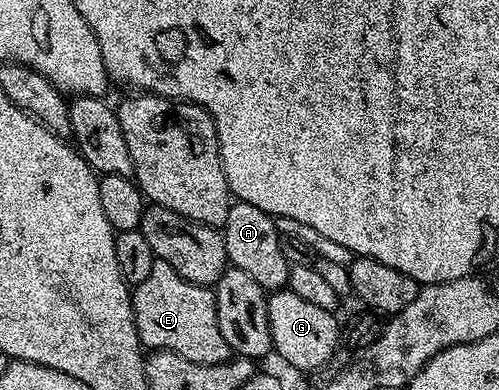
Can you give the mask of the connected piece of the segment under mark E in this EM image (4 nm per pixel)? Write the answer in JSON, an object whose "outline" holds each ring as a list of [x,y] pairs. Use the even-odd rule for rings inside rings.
{"outline":[[[155,260],[149,275],[134,286],[131,306],[139,342],[148,350],[168,349],[170,353],[181,355],[193,363],[206,365],[231,360],[233,354],[229,343],[225,343],[225,335],[221,335],[221,327],[217,327],[214,292],[206,285],[194,285],[181,279],[181,275],[177,275],[169,263]]]}

